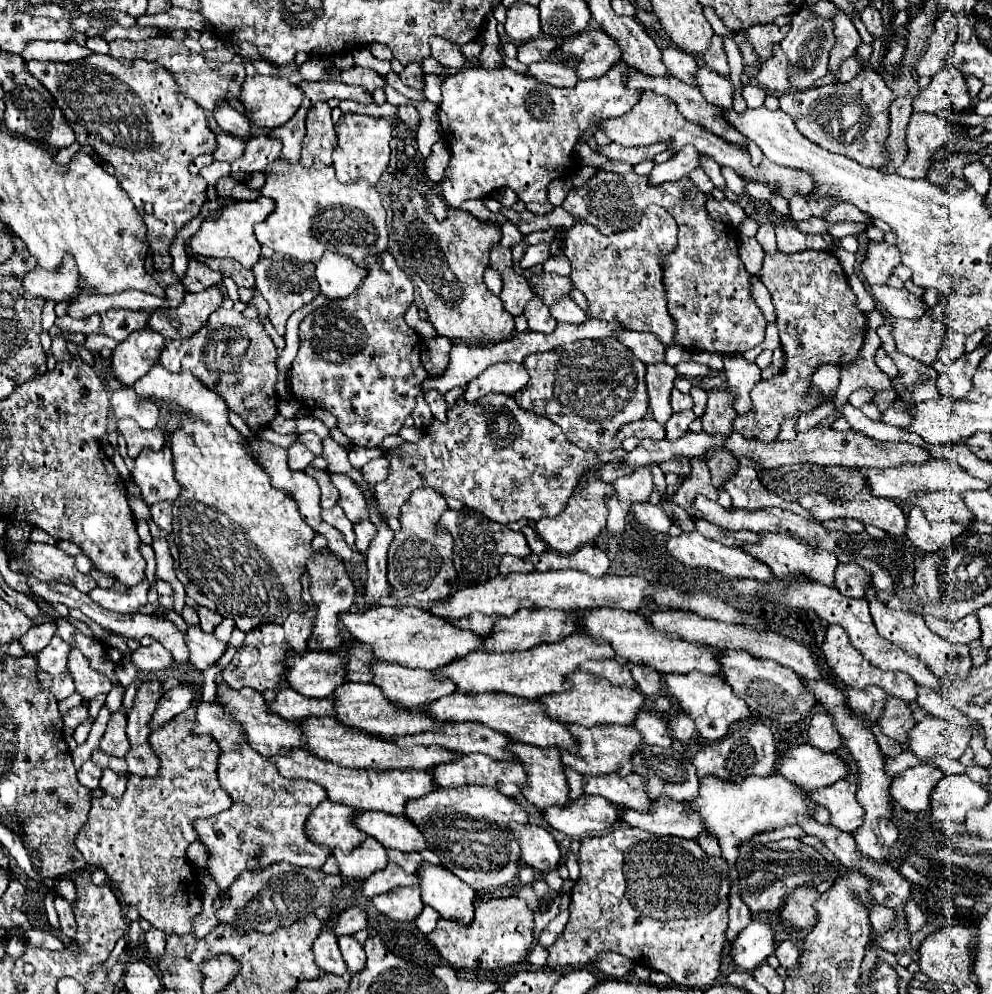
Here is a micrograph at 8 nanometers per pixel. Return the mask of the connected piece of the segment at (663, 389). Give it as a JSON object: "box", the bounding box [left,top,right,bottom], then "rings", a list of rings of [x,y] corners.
{"box":[647,363,677,425],"rings":[[[667,363],[647,367],[647,391],[649,391],[651,413],[653,413],[653,419],[661,425],[665,425],[669,415],[673,413],[669,405],[669,393],[673,389],[675,377],[677,377],[675,369]]]}

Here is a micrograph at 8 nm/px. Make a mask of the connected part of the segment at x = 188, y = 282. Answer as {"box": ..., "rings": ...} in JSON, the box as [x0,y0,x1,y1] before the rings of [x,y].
{"box":[181,257,223,291],"rings":[[[191,257],[189,259],[189,271],[187,275],[181,279],[181,283],[187,287],[187,291],[203,291],[209,285],[217,285],[223,281],[223,273],[221,271],[213,271],[211,267],[207,267],[205,263],[201,263],[199,259]]]}

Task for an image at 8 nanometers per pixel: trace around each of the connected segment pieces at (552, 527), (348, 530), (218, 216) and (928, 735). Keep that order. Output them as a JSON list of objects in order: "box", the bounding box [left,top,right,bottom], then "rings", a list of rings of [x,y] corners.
[{"box":[537,479,617,553],"rings":[[[591,479],[591,483],[587,483],[587,487],[583,489],[583,495],[571,495],[567,507],[557,515],[557,517],[543,517],[537,521],[537,533],[541,535],[541,539],[545,539],[545,543],[555,549],[555,551],[565,551],[571,553],[577,549],[577,545],[585,545],[587,541],[595,539],[607,523],[607,503],[605,497],[615,497],[617,491],[611,483],[599,481],[595,483]]]},{"box":[323,505,355,543],"rings":[[[335,505],[333,509],[325,509],[325,511],[323,511],[323,519],[325,519],[329,525],[333,525],[335,529],[339,529],[339,531],[345,535],[347,543],[355,543],[353,523],[345,517],[345,513],[343,513],[343,509],[341,509],[339,505]]]},{"box":[189,197,273,267],"rings":[[[257,197],[253,201],[235,201],[211,213],[211,219],[205,219],[199,231],[189,239],[189,247],[195,257],[233,257],[245,267],[253,267],[259,259],[259,241],[253,235],[253,223],[263,221],[273,211],[273,203],[267,197]]]},{"box":[907,717,971,761],"rings":[[[925,717],[907,733],[907,749],[921,761],[929,761],[941,755],[959,759],[969,747],[969,741],[971,729],[957,727],[939,717]]]}]

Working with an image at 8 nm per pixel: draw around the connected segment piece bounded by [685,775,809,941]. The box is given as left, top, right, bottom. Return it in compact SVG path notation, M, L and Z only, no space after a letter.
M705 775L699 779L699 797L687 803L687 813L695 813L703 825L707 827L709 835L713 835L719 841L723 859L729 865L729 883L731 883L731 891L729 891L729 927L727 927L727 941L735 939L735 935L747 927L747 923L751 921L749 915L749 907L743 903L739 889L737 889L737 881L739 881L739 873L737 873L737 859L739 859L739 847L741 843L745 843L747 839L751 839L757 833L763 831L773 831L785 825L793 825L795 823L795 815L797 813L805 813L809 815L809 811L805 809L805 801L803 801L805 791L801 791L799 787L795 787L793 783L787 783L787 779L781 779L781 775L769 775L769 777L745 777L741 783L733 783L733 781L723 781L715 775Z

